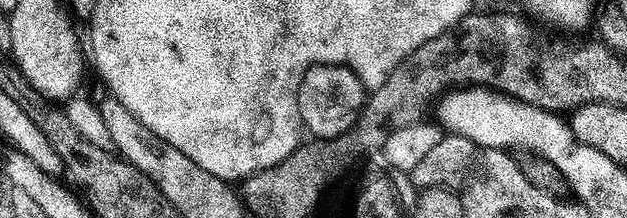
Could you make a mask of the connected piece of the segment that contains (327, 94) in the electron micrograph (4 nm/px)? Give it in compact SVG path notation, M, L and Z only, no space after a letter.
M312 66L297 89L297 118L313 138L334 138L353 127L366 97L362 79L356 78L346 66Z

